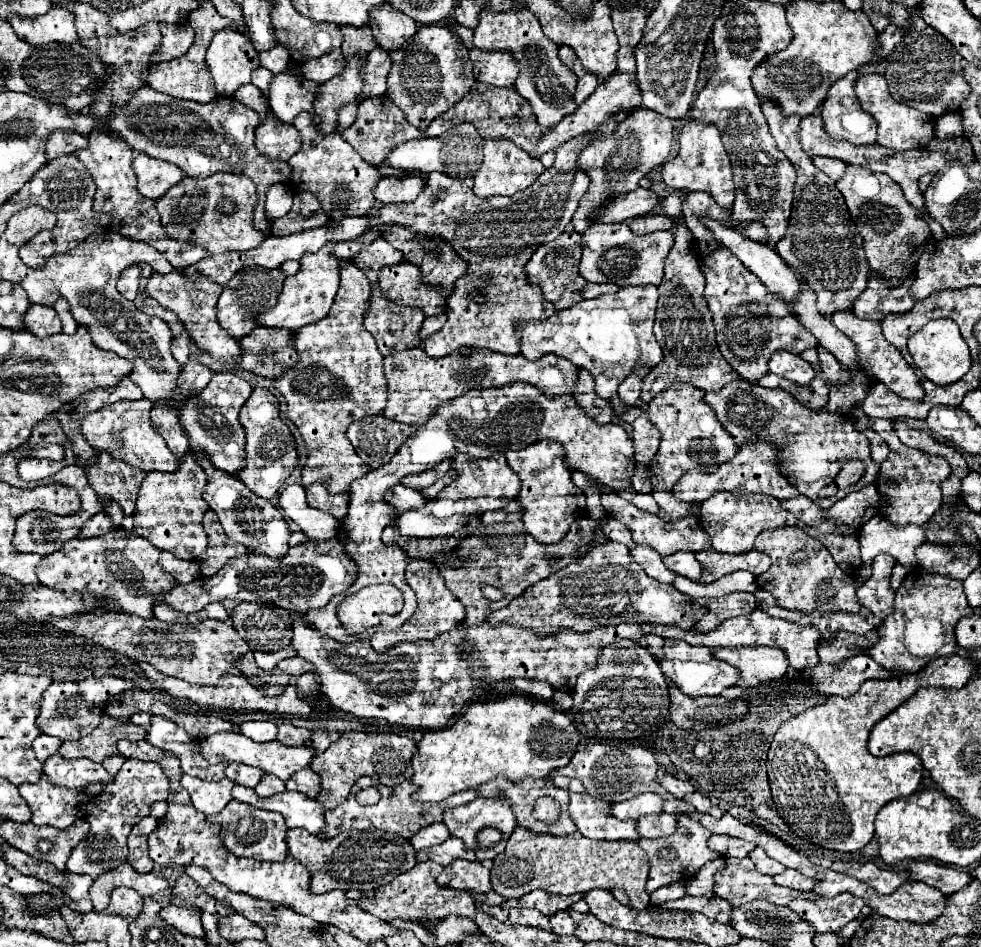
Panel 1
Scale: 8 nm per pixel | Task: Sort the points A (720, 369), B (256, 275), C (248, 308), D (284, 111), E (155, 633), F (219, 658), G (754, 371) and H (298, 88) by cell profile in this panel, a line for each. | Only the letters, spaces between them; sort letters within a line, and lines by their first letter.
A
B C
D H
E F
G

